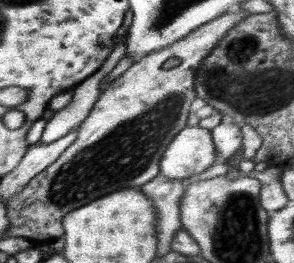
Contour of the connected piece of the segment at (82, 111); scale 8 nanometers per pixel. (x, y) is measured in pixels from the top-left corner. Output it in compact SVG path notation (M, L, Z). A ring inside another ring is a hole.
M127 34L114 45L100 69L73 88L73 100L64 109L55 112L54 117L46 122L40 143L52 143L83 123L84 118L100 97L100 82L125 56L126 40Z

